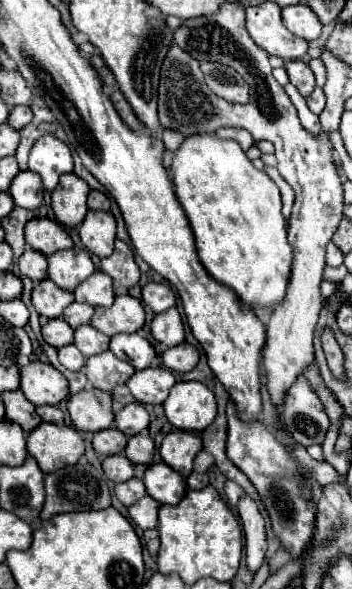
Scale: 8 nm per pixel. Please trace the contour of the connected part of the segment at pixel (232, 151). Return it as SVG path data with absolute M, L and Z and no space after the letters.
M216 134L186 136L174 154L172 174L176 198L188 216L198 256L210 276L230 286L242 298L242 302L246 302L246 306L272 310L278 302L282 302L286 294L292 262L292 246L286 238L286 222L280 212L282 202L278 186L262 170L256 170L252 166L246 152L240 150L240 144L236 140L224 140Z

